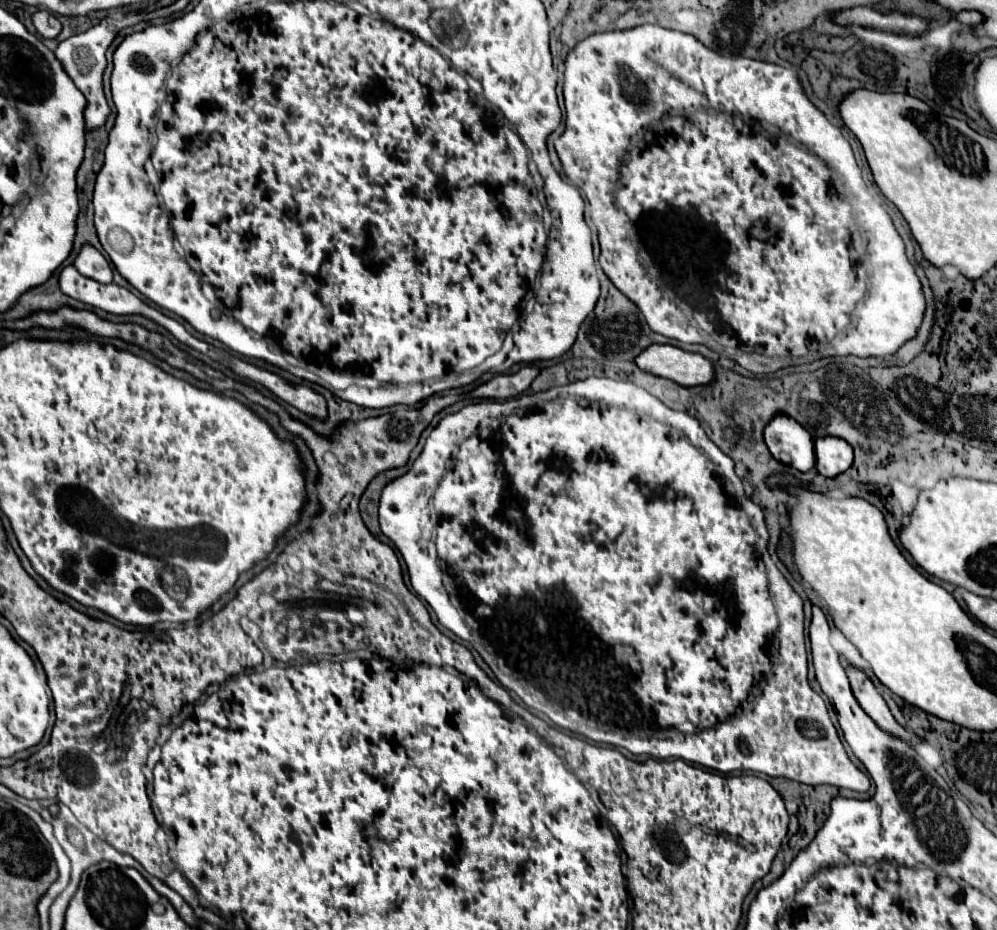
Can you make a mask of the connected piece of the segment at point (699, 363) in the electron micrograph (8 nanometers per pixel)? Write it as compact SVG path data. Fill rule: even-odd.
M651 345L635 363L643 371L671 379L683 387L709 385L715 379L715 367L699 353L689 353L673 345Z

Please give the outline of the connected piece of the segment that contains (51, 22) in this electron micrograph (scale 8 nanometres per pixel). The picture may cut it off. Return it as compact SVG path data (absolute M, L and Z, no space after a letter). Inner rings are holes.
M49 11L33 13L33 25L37 27L39 35L43 35L43 37L57 37L61 33L59 19Z

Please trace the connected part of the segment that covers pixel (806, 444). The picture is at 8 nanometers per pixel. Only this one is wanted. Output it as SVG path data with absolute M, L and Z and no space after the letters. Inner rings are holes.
M777 415L771 419L771 423L765 427L765 443L775 459L779 453L787 453L793 459L791 467L801 473L815 465L813 437L789 415Z

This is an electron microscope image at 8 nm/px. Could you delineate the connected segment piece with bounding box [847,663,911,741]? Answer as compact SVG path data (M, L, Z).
M847 663L847 677L849 677L849 683L851 683L851 689L853 689L855 699L879 723L879 727L883 727L885 731L891 731L893 735L899 735L901 739L911 741L911 735L893 719L887 703L877 693L877 689L871 683L871 679L861 669L857 669L851 663Z

